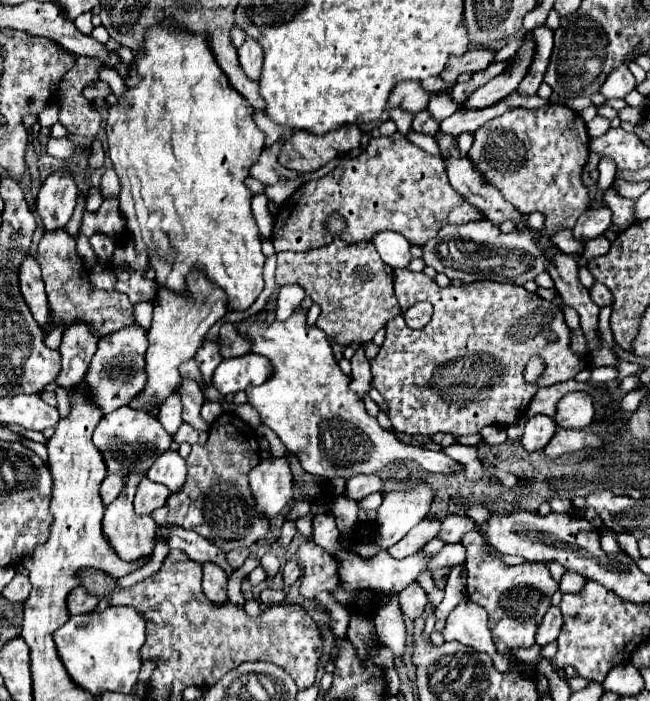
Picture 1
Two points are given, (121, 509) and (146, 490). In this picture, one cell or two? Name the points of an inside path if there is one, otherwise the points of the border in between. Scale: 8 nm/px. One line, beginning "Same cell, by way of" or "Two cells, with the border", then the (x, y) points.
Two cells, with the border (143, 475), (140, 478), (140, 481), (138, 482), (137, 490), (134, 494), (134, 512), (138, 516), (150, 516)

